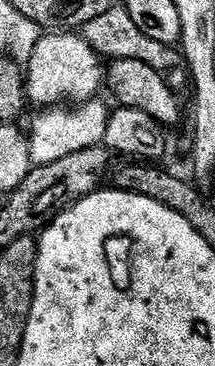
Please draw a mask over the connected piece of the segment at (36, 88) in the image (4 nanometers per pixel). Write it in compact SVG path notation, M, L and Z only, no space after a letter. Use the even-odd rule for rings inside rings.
M56 30L41 35L39 41L35 44L31 56L26 61L25 78L27 99L33 105L34 103L38 105L38 108L50 108L68 103L66 100L76 102L70 104L83 104L93 99L98 94L97 91L100 86L103 87L105 71L101 56L86 43L79 33Z

